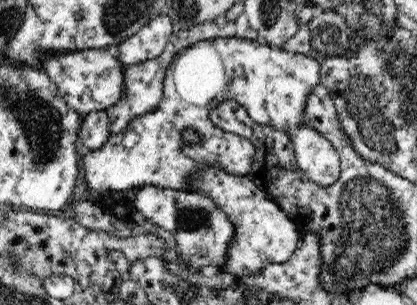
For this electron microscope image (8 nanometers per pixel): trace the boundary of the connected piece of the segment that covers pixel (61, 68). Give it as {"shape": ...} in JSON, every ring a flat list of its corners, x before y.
{"shape":[[106,50,64,51,64,53,50,53,42,58,44,71,56,84,60,96,64,98,68,107,81,115,116,106,124,93,123,65,117,57]]}

